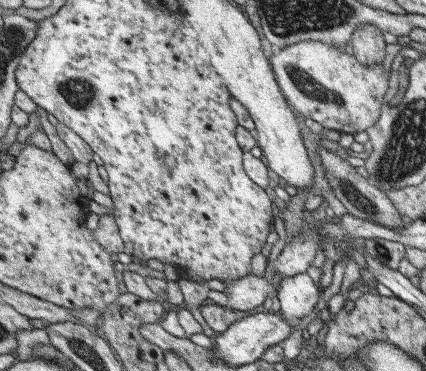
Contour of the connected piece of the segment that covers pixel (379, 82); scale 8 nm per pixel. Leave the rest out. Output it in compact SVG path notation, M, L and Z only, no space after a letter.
M304 41L298 44L293 44L286 47L284 50L275 50L274 55L271 58L271 64L276 74L277 81L279 81L280 88L286 96L288 102L293 104L294 108L297 108L298 112L301 112L303 118L309 118L317 123L321 124L324 128L329 128L333 130L338 130L341 132L349 133L351 135L359 132L365 131L367 127L371 127L375 124L379 108L381 107L381 101L383 95L387 91L387 81L389 80L389 73L384 73L381 64L373 65L371 67L365 67L361 65L355 55L349 56L347 52L342 50L342 47L327 45L320 41Z

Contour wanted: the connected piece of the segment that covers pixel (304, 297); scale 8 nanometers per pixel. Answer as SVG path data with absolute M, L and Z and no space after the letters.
M301 273L290 277L279 277L281 313L290 324L299 325L301 318L309 316L319 302L321 290L309 274Z

